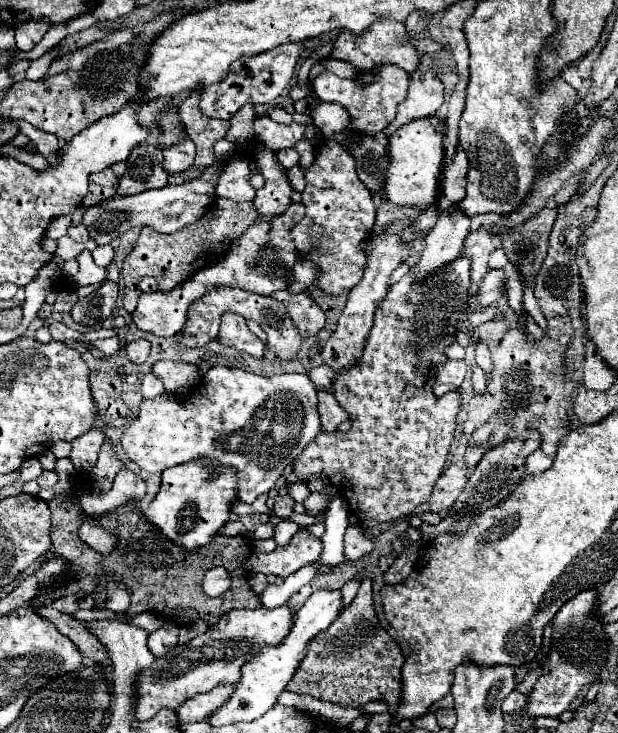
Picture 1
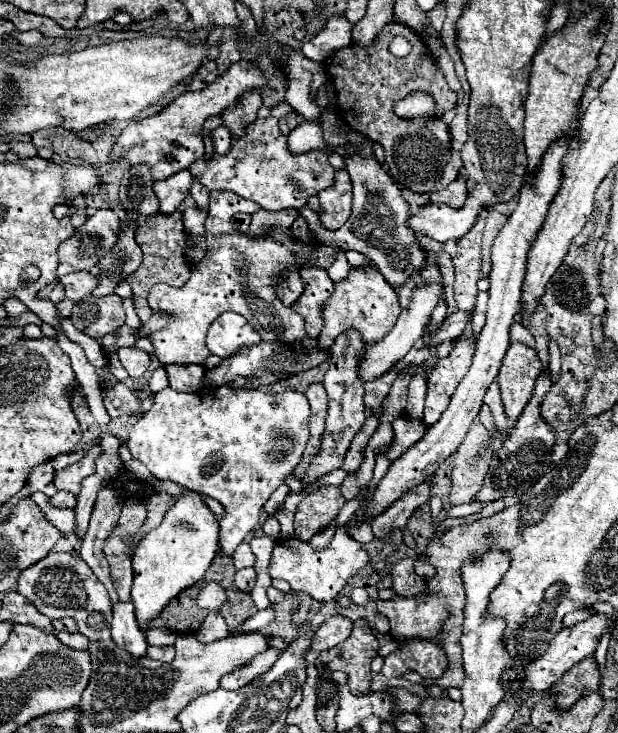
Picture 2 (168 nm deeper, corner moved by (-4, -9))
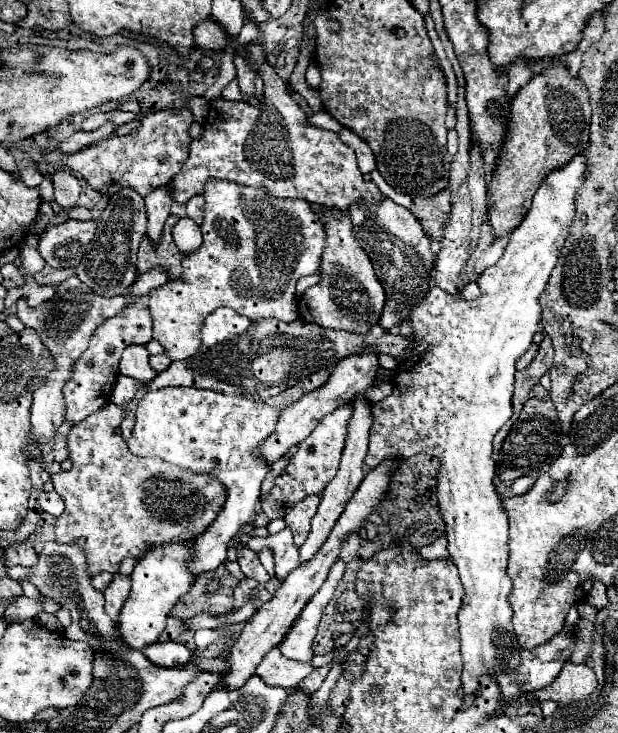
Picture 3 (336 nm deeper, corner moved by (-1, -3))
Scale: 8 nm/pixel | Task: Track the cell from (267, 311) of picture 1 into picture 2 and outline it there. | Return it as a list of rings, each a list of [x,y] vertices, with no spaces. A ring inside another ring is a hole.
[[[210,192],[210,208],[206,220],[206,256],[198,264],[194,264],[192,278],[182,288],[172,288],[166,284],[156,284],[150,288],[150,308],[172,314],[170,326],[152,334],[150,338],[154,352],[162,364],[202,364],[202,360],[208,358],[206,332],[210,324],[222,312],[230,310],[242,314],[262,336],[262,340],[280,344],[296,344],[304,340],[304,320],[292,308],[280,304],[272,290],[272,274],[292,264],[300,268],[308,264],[330,268],[336,258],[336,250],[332,246],[322,246],[318,252],[310,252],[290,232],[266,234],[262,240],[250,240],[248,234],[234,230],[232,218],[236,214],[254,214],[256,210],[260,210],[256,202],[240,198],[234,192]]]

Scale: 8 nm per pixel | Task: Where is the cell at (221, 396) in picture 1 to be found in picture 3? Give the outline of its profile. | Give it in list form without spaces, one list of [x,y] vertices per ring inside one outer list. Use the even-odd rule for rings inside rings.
[[[159,388],[143,394],[135,414],[135,428],[127,442],[135,456],[157,456],[193,472],[209,472],[227,488],[225,506],[203,536],[193,542],[193,556],[189,560],[189,570],[195,576],[211,572],[225,562],[227,542],[255,516],[261,482],[271,470],[255,450],[259,442],[273,432],[281,410],[271,408],[265,402],[243,396],[225,396],[201,388]]]

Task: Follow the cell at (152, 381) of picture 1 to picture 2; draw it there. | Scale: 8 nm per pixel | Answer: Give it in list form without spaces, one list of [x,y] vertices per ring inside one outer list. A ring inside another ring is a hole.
[[[156,368],[148,380],[148,386],[150,390],[156,394],[160,390],[164,390],[168,386],[168,376],[166,376],[166,370],[164,368]]]

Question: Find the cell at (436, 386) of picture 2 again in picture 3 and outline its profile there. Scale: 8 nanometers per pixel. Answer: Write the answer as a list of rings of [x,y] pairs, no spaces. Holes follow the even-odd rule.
[[[575,156],[569,164],[553,170],[543,186],[537,190],[533,204],[525,220],[509,236],[509,244],[503,250],[499,262],[479,278],[481,296],[477,300],[459,300],[443,292],[441,288],[431,288],[427,298],[413,308],[413,352],[395,368],[391,376],[393,392],[391,396],[373,404],[373,426],[369,432],[369,450],[365,464],[369,468],[379,466],[383,460],[410,458],[418,453],[433,454],[439,458],[441,466],[437,470],[437,500],[439,512],[445,522],[447,550],[451,560],[459,568],[461,582],[465,586],[465,600],[459,610],[459,632],[461,632],[461,656],[463,656],[463,690],[465,706],[473,702],[475,690],[479,688],[479,676],[483,672],[501,672],[505,668],[515,668],[519,664],[521,646],[515,637],[512,616],[513,609],[508,596],[512,582],[507,576],[509,558],[509,523],[503,500],[493,484],[493,436],[511,418],[511,396],[513,396],[513,376],[515,360],[527,352],[533,342],[533,334],[539,330],[541,306],[539,296],[545,290],[551,270],[555,268],[557,254],[569,232],[569,224],[575,216],[575,192],[581,188],[585,178],[585,158]]]

